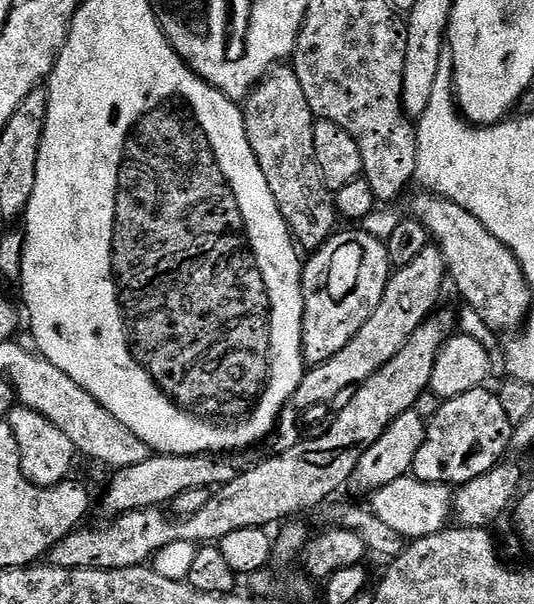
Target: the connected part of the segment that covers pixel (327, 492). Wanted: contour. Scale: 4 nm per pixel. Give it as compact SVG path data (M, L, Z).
M440 311L424 320L422 326L414 332L363 384L358 385L350 393L351 401L340 410L335 416L335 421L320 434L316 440L300 439L298 444L282 454L271 454L268 460L260 462L256 468L240 471L239 475L233 478L233 482L224 484L211 492L209 502L201 506L192 516L185 516L182 519L166 516L166 511L159 508L143 508L140 512L127 512L124 516L116 516L104 528L80 527L74 532L70 532L57 546L50 552L49 560L56 568L72 568L73 570L121 570L122 568L137 568L146 565L154 557L155 553L162 548L169 548L173 542L184 540L196 546L215 546L225 534L233 534L235 530L245 530L246 528L266 528L270 529L271 524L278 520L283 520L286 516L295 516L298 512L307 512L310 508L315 508L318 504L323 504L339 487L346 485L351 477L355 475L357 462L361 462L361 454L381 438L381 434L390 424L401 414L412 411L416 407L415 403L422 398L431 387L431 374L437 354L447 343L453 332L453 316Z

